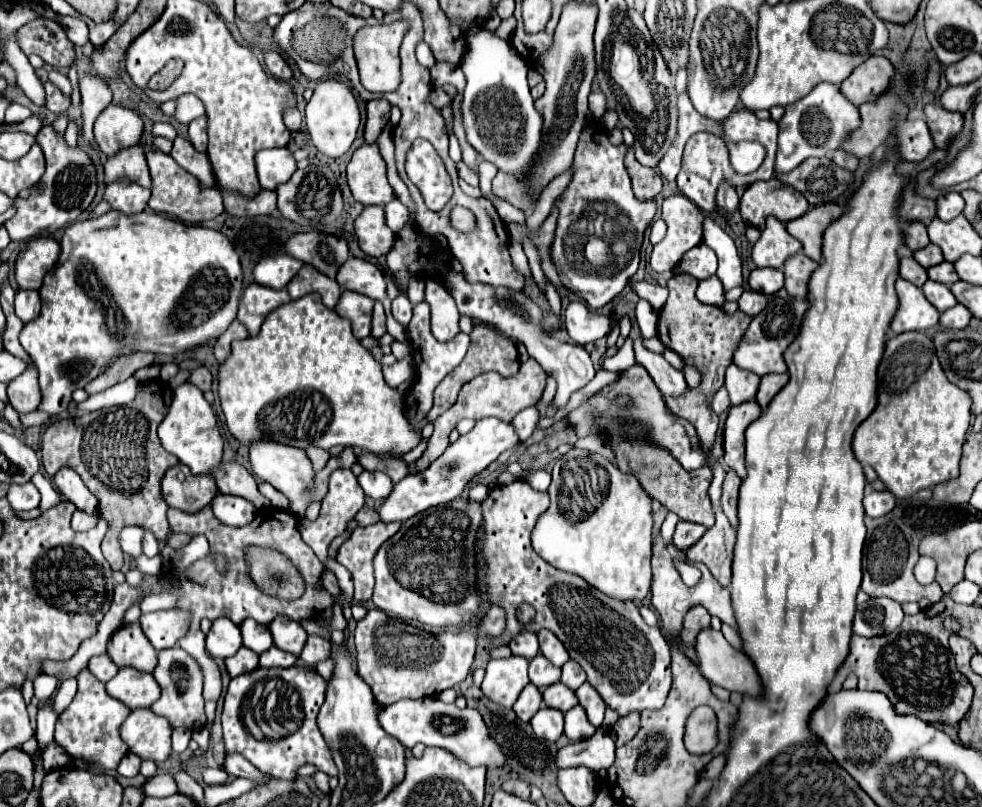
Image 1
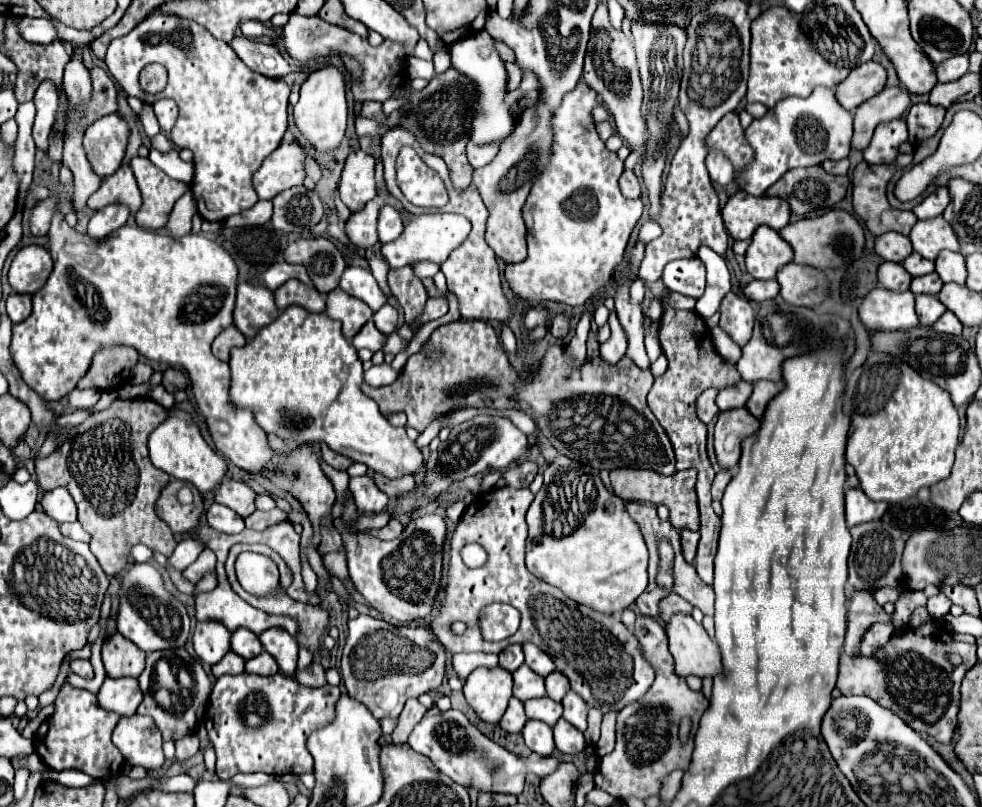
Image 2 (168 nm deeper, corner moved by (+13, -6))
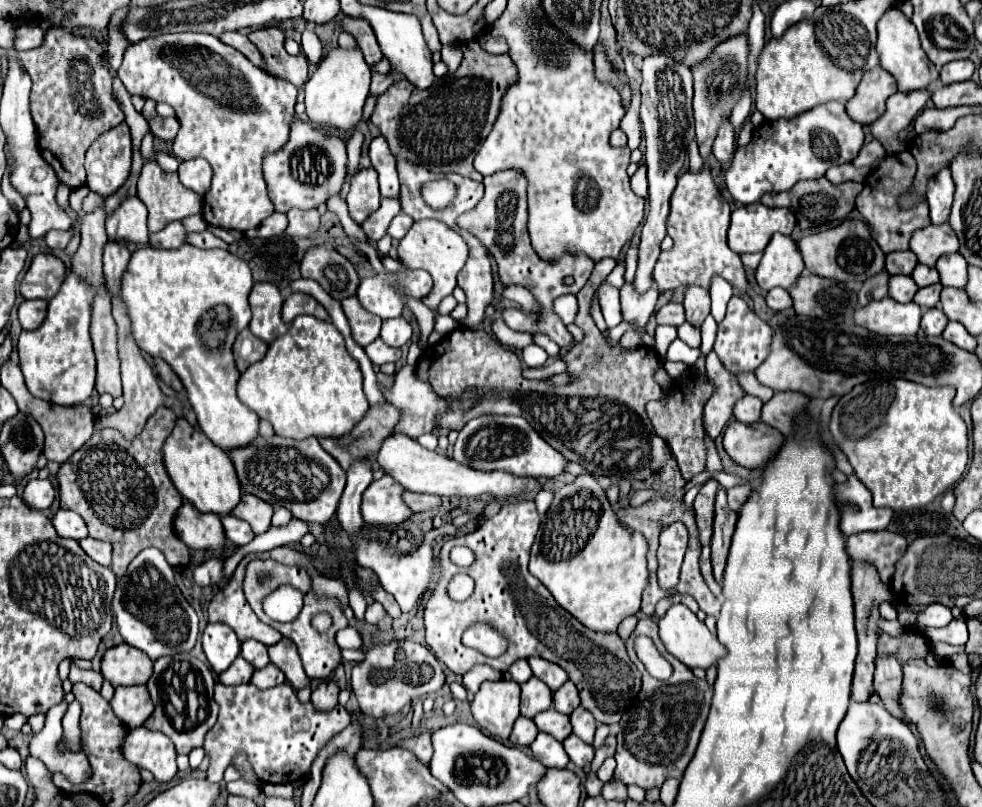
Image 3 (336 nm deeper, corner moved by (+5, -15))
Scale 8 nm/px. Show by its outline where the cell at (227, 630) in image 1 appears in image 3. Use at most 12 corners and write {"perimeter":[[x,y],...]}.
{"perimeter":[[207,624],[203,652],[221,674],[241,642],[227,624]]}

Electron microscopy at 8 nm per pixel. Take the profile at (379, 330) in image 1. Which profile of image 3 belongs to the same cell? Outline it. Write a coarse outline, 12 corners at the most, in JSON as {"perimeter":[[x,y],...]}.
{"perimeter":[[381,338],[365,346],[377,366],[397,362],[401,350],[387,346]]}

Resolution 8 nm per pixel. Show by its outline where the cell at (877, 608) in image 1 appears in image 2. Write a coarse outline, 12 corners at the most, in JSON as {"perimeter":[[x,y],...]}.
{"perimeter":[[873,625],[863,635],[859,653],[875,655],[893,635],[893,625]]}

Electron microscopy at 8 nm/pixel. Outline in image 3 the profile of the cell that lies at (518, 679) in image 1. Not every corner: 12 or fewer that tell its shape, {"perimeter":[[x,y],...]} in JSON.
{"perimeter":[[483,682],[471,712],[507,740],[519,716],[519,684]]}

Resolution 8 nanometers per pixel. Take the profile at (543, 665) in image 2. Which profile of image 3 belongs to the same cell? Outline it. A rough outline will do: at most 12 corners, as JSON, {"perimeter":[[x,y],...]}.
{"perimeter":[[529,658],[533,674],[551,690],[567,682],[567,672],[561,666]]}

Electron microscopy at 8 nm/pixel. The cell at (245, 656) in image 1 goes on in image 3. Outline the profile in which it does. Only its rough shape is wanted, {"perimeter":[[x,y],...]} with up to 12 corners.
{"perimeter":[[239,656],[219,682],[245,684],[253,674],[253,666]]}

